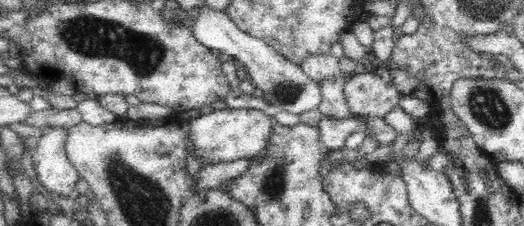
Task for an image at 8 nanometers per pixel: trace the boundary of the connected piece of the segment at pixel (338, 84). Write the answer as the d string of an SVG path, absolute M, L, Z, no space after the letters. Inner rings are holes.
M344 75L337 78L330 78L318 83L318 87L323 93L318 110L325 117L338 117L339 119L349 119L354 114L349 110L347 100L344 97L344 85L347 77Z

